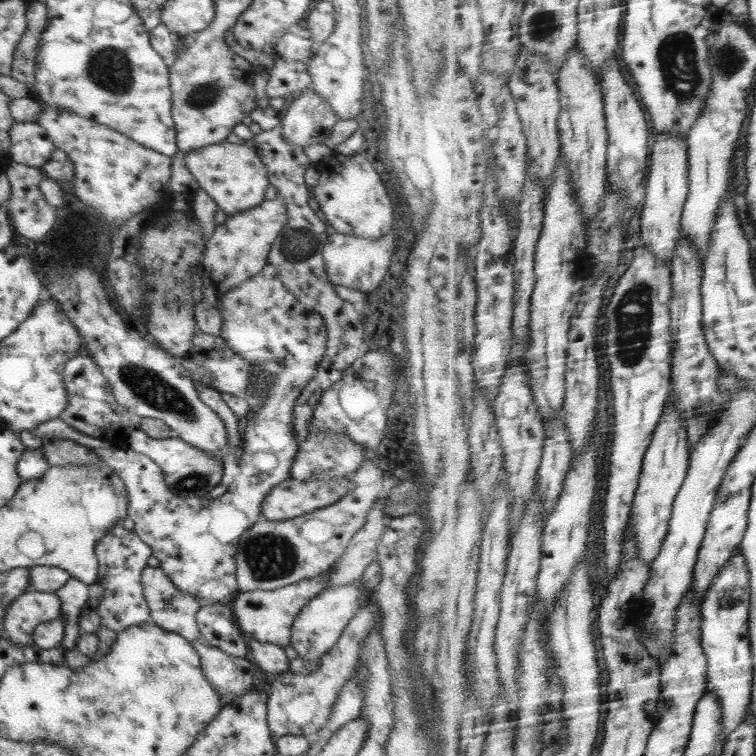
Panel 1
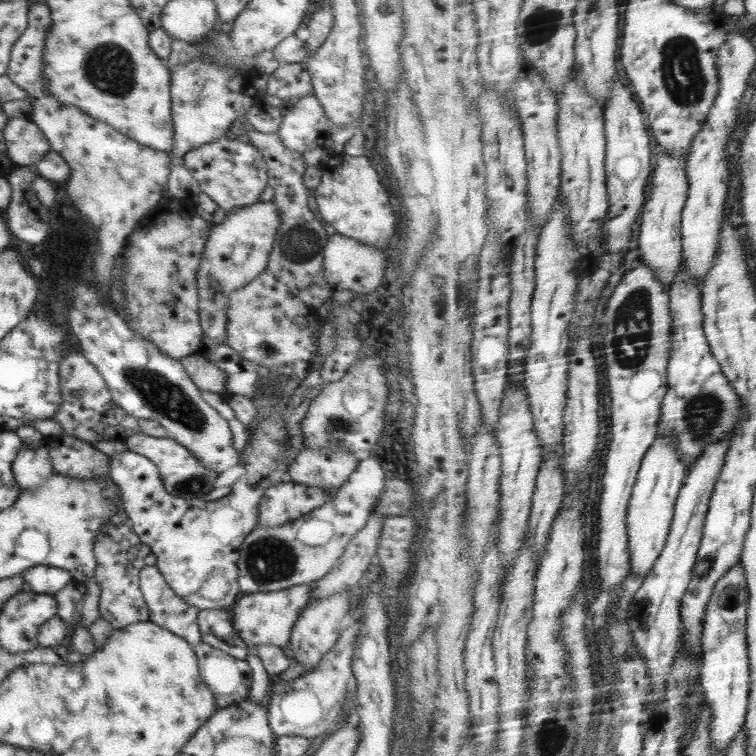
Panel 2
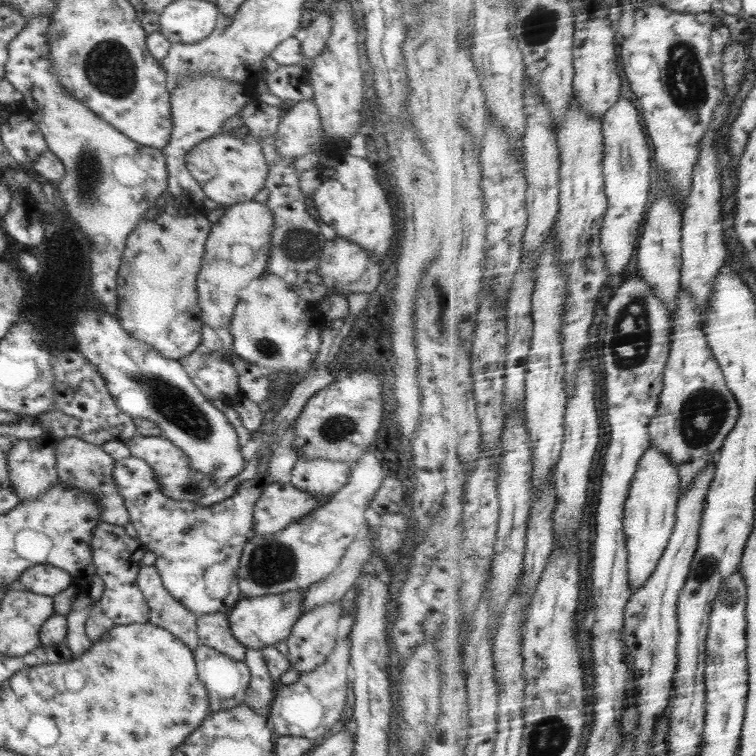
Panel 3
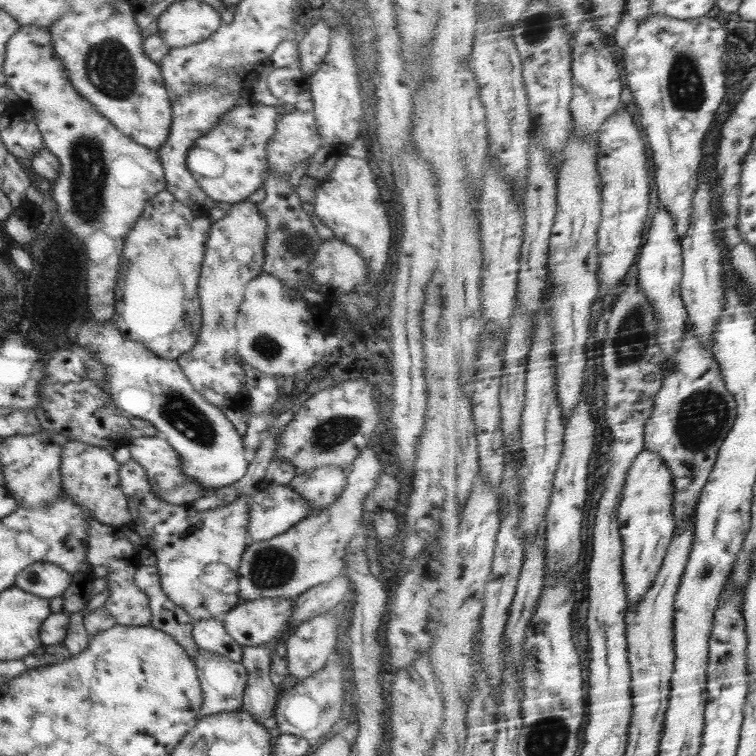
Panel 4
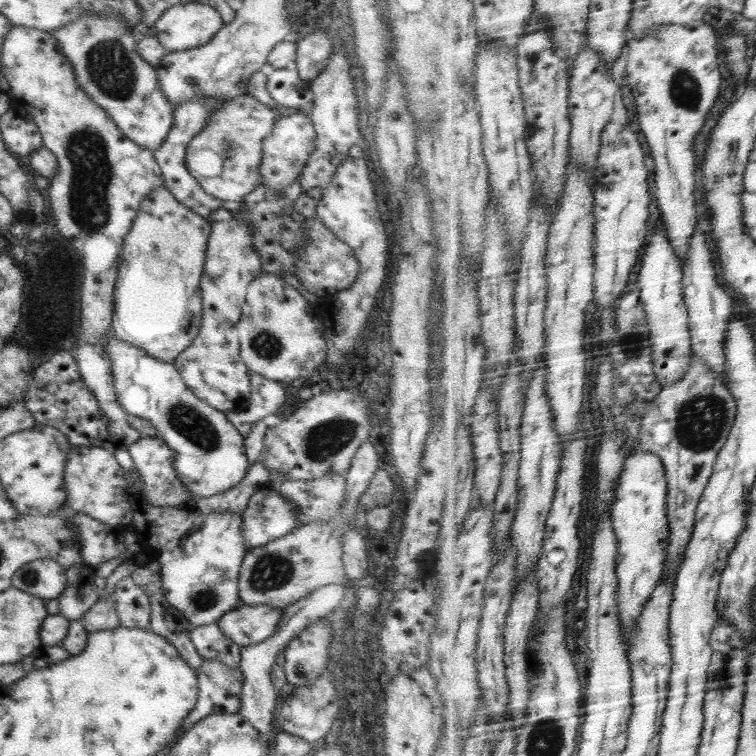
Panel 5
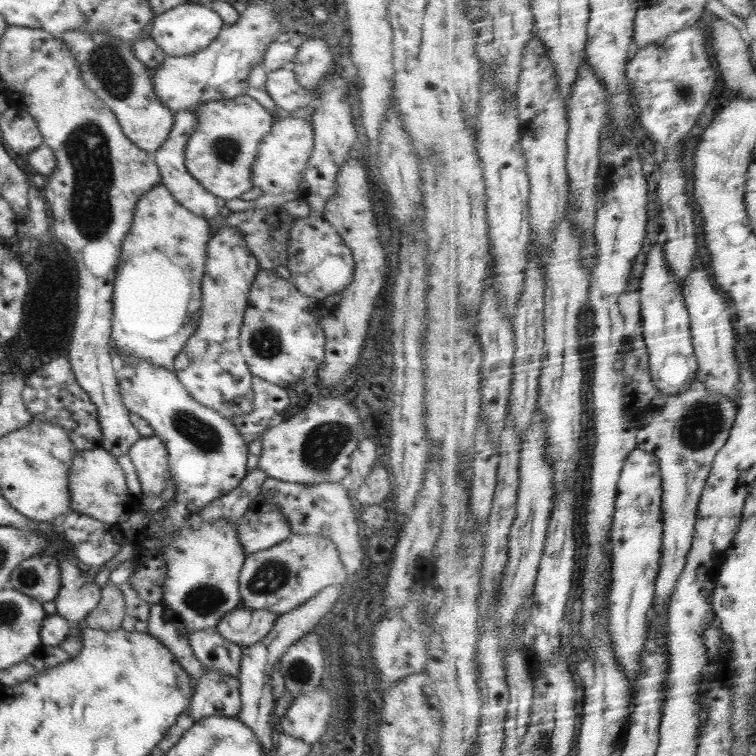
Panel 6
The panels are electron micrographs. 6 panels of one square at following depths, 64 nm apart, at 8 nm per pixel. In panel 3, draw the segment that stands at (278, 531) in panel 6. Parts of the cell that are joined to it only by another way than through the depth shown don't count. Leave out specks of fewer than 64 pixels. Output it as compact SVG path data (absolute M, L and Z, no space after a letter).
M289 482L268 484L254 505L253 531L255 534L274 534L320 504L322 502L315 496Z

